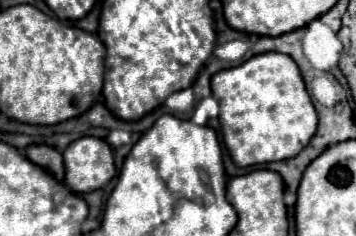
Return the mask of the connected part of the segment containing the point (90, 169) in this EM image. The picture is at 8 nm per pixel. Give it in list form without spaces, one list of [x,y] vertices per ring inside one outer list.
[[[84,136],[64,150],[66,186],[72,192],[94,192],[116,174],[112,150],[102,138]]]

